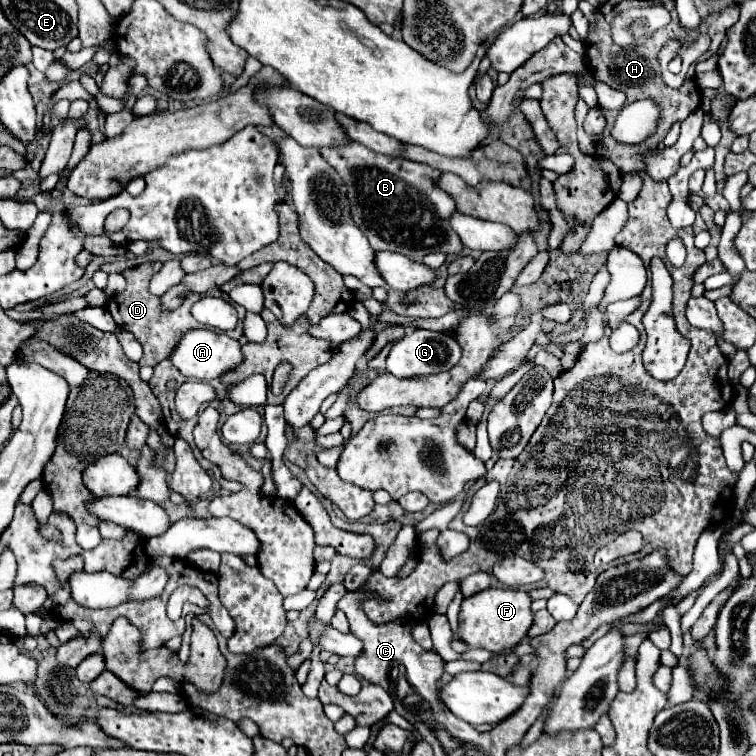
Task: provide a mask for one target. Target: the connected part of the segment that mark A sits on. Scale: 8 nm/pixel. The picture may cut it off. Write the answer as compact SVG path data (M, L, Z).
M191 329L181 335L179 343L171 349L169 361L187 377L197 381L211 381L225 373L227 369L233 369L237 363L241 363L241 347L235 339L227 337L225 333L215 333L209 329Z

